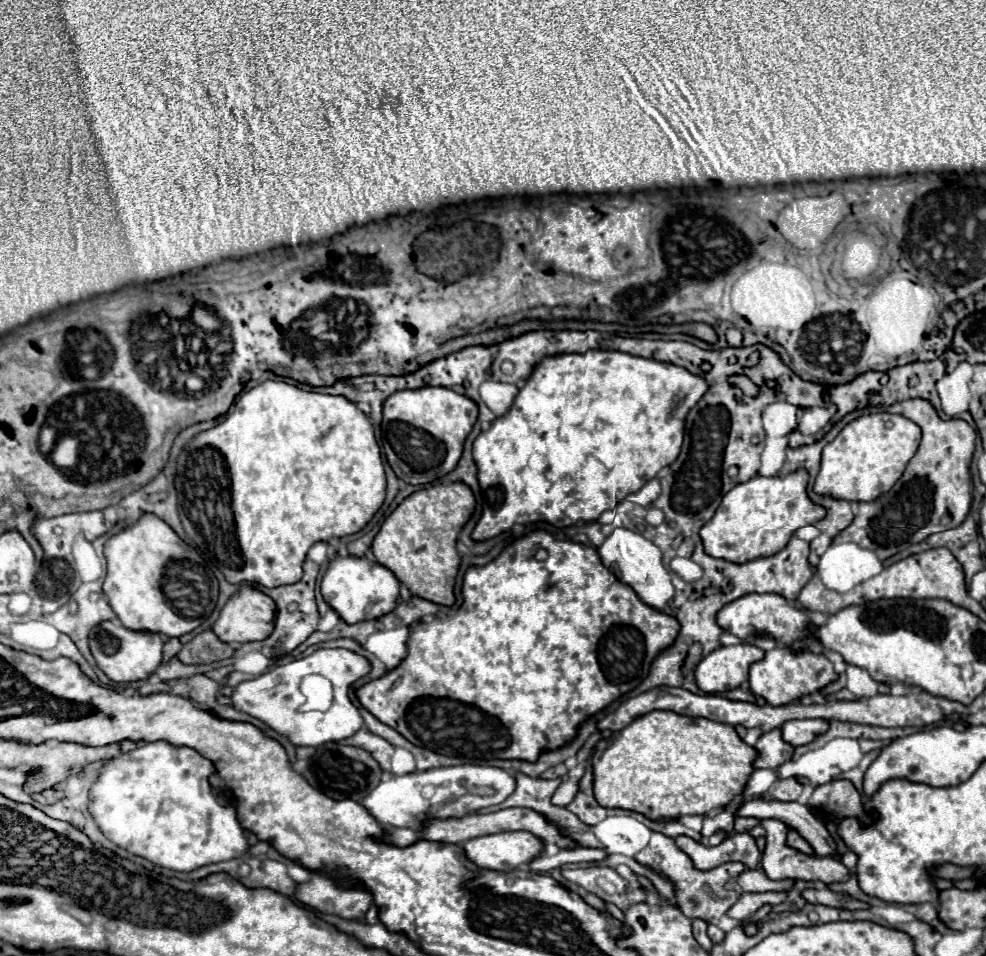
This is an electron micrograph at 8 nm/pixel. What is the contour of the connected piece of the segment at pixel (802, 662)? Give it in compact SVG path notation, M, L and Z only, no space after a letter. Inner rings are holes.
M776 646L768 650L760 662L754 662L750 666L750 690L756 696L762 696L770 706L784 706L802 698L804 694L818 692L832 680L836 680L832 662L824 654L816 654L812 650L792 650L788 646Z

